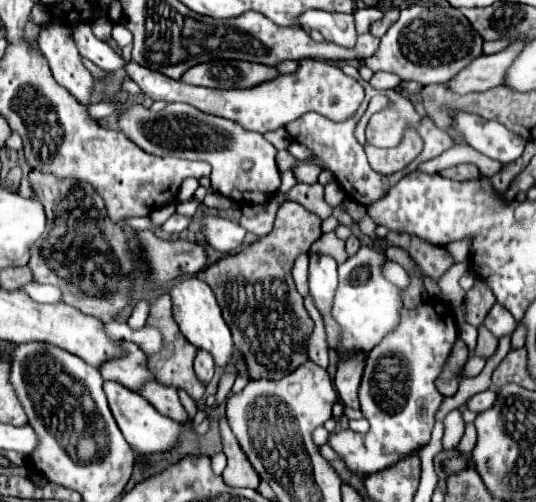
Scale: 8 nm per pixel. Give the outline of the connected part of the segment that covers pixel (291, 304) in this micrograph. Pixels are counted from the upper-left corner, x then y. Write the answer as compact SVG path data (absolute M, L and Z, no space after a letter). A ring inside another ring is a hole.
M287 200L279 206L275 226L267 236L255 240L253 244L249 244L247 248L243 248L237 254L229 254L225 258L217 260L215 264L207 266L205 270L201 270L197 274L203 282L207 282L213 288L217 302L223 310L223 318L225 318L227 326L231 328L233 344L239 352L243 352L245 362L249 366L249 374L253 380L259 380L259 378L279 380L307 360L305 340L313 332L313 320L307 314L307 310L303 306L303 298L295 288L295 282L291 278L291 266L301 252L309 252L311 244L321 234L323 234L321 232L321 218L317 214L305 210L301 204Z

